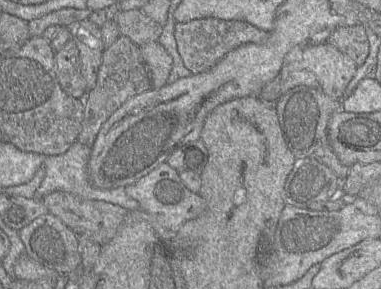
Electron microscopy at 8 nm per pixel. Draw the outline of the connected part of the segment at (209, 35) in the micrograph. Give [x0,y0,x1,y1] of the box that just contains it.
[174,17,270,74]

